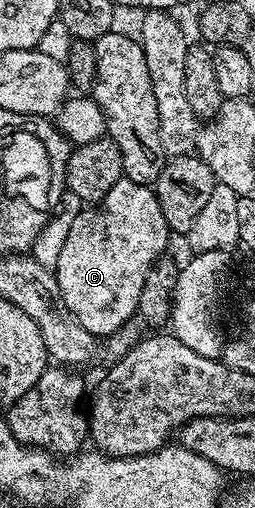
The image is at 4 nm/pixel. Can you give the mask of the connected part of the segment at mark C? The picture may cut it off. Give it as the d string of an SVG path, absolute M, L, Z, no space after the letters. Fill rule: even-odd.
M120 177L118 183L114 183L114 187L110 187L110 191L95 207L84 207L74 223L71 224L70 231L67 232L66 243L63 244L62 251L59 252L57 265L54 270L60 298L64 300L64 305L72 312L74 319L79 325L86 327L86 331L90 331L93 337L107 339L113 333L118 332L122 326L129 324L137 316L136 308L138 307L138 299L142 295L142 283L146 283L146 275L150 271L150 267L160 257L165 256L167 249L164 248L168 245L168 237L170 238L170 230L166 223L166 215L162 215L162 207L156 198L155 188L142 183L134 183L129 177Z

